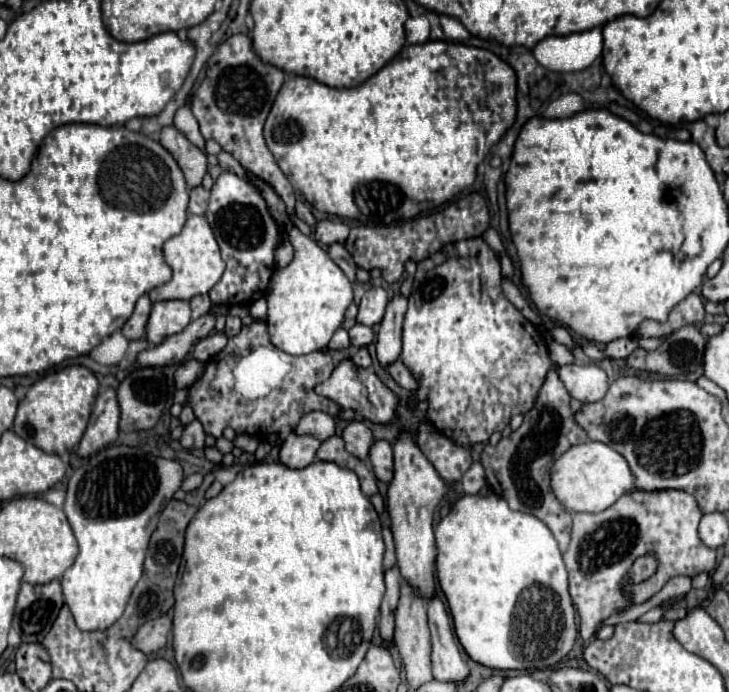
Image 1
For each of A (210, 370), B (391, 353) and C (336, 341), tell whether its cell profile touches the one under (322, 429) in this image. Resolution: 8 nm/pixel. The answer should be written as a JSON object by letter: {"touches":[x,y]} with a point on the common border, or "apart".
{"A":{"touches":[312,411]},"B":"apart","C":"apart"}

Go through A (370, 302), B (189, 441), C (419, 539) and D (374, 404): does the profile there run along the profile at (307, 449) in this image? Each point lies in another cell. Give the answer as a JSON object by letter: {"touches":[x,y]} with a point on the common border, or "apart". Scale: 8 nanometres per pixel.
{"A":"apart","B":"apart","C":"apart","D":"apart"}

